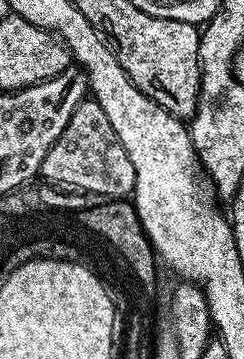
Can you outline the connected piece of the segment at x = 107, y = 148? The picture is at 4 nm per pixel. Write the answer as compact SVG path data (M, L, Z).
M85 98L74 114L70 114L66 130L62 130L58 142L50 146L50 154L46 154L39 175L47 183L109 200L131 197L136 181L126 146L118 142L118 134L114 134L114 126L110 126L110 118L106 118L102 106L91 98Z

